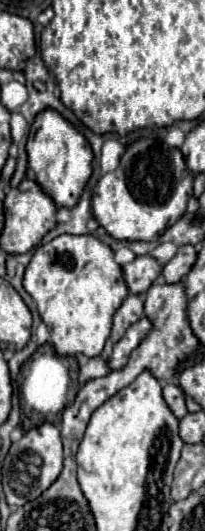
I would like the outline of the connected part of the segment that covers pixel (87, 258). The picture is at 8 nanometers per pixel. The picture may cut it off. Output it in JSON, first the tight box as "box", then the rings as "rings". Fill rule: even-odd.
{"box":[24,234,128,358],"rings":[[[62,234],[52,242],[38,246],[24,272],[24,290],[32,296],[42,322],[50,328],[50,342],[54,344],[56,354],[58,356],[84,354],[88,358],[96,358],[102,354],[104,344],[110,338],[112,316],[122,304],[122,300],[128,296],[128,288],[122,278],[122,268],[114,262],[114,252],[106,244],[88,234],[82,236]]]}

